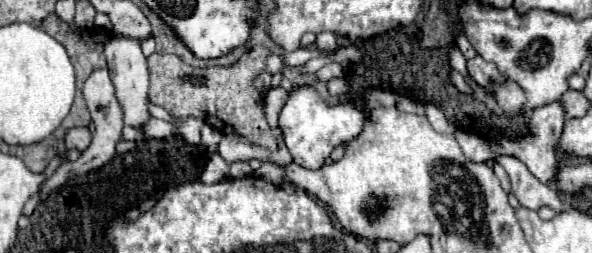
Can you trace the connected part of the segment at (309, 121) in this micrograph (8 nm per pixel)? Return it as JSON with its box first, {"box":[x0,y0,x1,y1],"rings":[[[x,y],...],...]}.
{"box":[278,86,370,168],"rings":[[[298,86],[288,92],[288,100],[280,112],[278,126],[282,130],[284,142],[296,164],[304,168],[320,168],[330,152],[344,144],[344,138],[358,138],[364,130],[364,122],[370,114],[366,94],[346,100],[336,106],[328,106],[314,86]]]}

